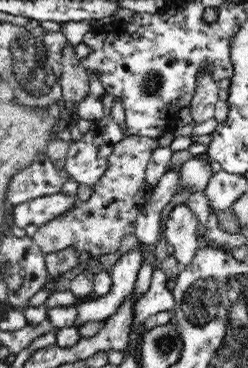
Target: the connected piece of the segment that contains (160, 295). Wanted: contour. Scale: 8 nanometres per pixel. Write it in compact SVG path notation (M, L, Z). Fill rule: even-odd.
M152 267L150 287L134 302L134 319L130 334L135 334L137 328L145 320L158 312L170 311L175 306L174 296L167 288L167 275L158 267Z

